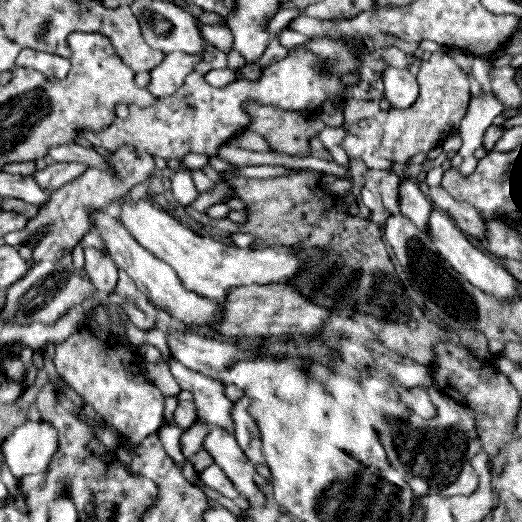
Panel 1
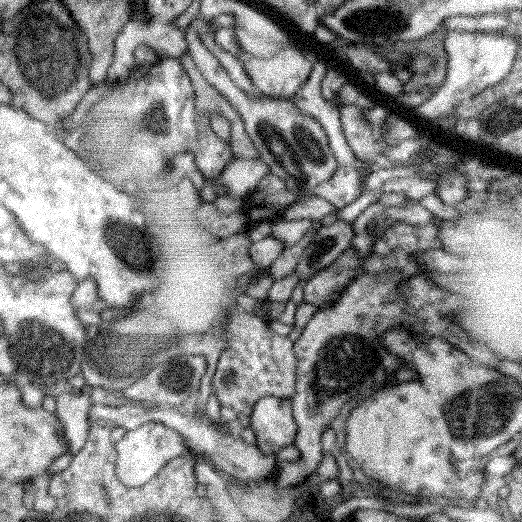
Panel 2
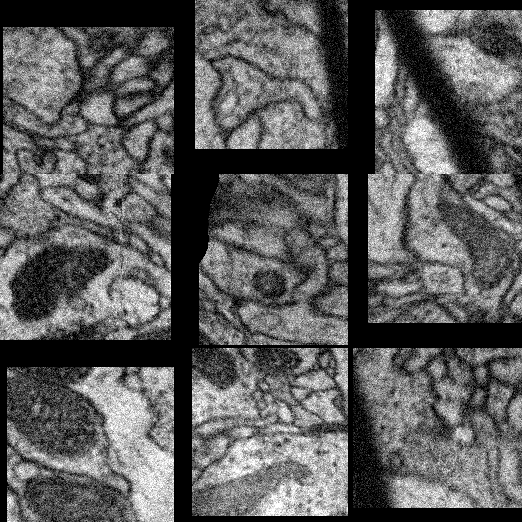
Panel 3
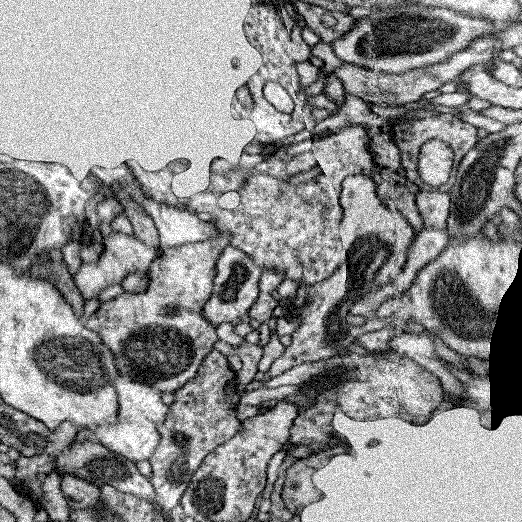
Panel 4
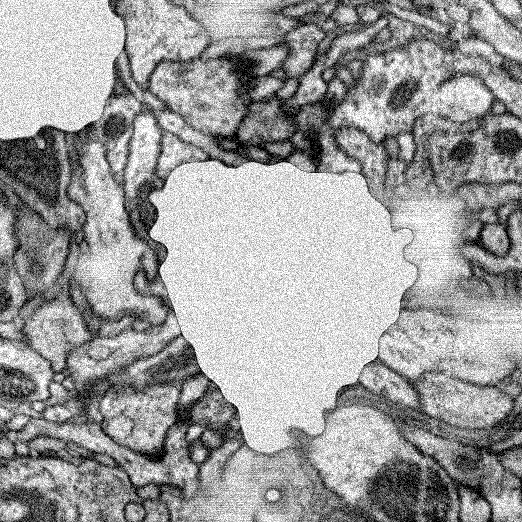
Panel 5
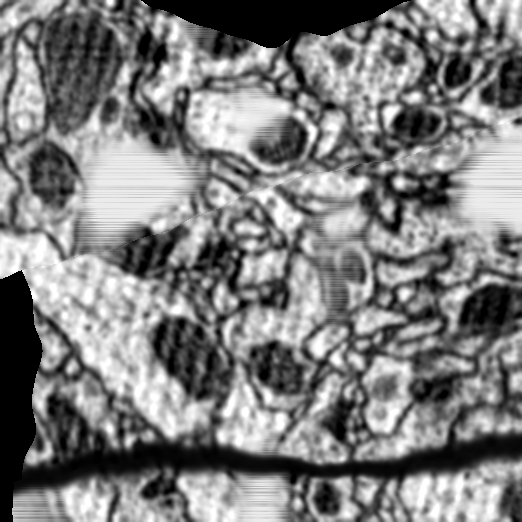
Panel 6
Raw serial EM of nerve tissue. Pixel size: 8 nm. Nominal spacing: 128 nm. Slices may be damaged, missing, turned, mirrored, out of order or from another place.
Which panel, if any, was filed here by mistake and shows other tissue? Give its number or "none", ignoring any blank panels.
none

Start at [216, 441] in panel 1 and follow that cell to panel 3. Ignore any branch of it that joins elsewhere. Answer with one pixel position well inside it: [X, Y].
[165, 166]

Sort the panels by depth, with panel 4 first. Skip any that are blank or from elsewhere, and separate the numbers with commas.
4, 6, 2, 5, 3, 1

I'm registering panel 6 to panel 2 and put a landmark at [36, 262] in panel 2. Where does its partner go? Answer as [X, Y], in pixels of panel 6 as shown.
[77, 368]

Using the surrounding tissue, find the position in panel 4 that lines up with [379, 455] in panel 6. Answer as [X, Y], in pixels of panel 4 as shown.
[257, 418]

